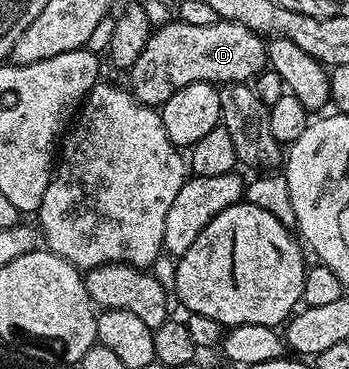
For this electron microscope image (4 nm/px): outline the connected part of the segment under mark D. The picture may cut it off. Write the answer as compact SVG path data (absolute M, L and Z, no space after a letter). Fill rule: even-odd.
M174 19L161 27L154 27L132 67L131 91L140 104L160 106L183 86L203 82L224 86L252 81L266 71L269 62L266 41L258 32L247 30L234 20L217 19L211 26L187 26Z

